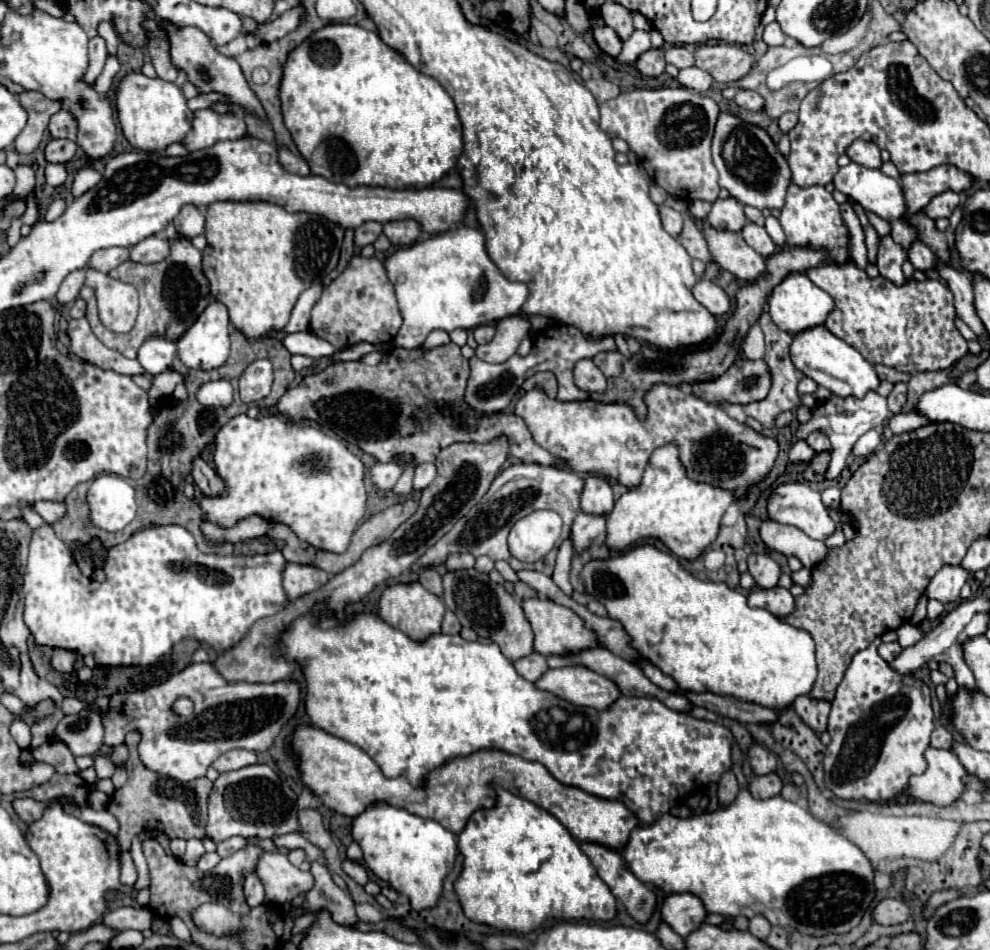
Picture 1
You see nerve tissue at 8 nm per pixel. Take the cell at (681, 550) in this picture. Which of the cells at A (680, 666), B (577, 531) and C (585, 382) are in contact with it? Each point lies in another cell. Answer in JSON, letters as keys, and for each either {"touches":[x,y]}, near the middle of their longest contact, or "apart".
{"A":{"touches":[629,548]},"B":{"touches":[605,528]},"C":"apart"}

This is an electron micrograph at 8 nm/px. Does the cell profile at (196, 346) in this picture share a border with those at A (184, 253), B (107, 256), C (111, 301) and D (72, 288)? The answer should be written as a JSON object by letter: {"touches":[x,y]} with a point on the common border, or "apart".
{"A":{"touches":[195,320]},"B":"apart","C":"apart","D":"apart"}

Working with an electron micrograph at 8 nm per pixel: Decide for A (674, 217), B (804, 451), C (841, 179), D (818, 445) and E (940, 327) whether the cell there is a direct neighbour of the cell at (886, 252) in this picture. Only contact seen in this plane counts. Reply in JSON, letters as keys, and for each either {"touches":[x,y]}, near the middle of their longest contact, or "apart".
{"A":"apart","B":"apart","C":{"touches":[897,244]},"D":"apart","E":{"touches":[892,282]}}

